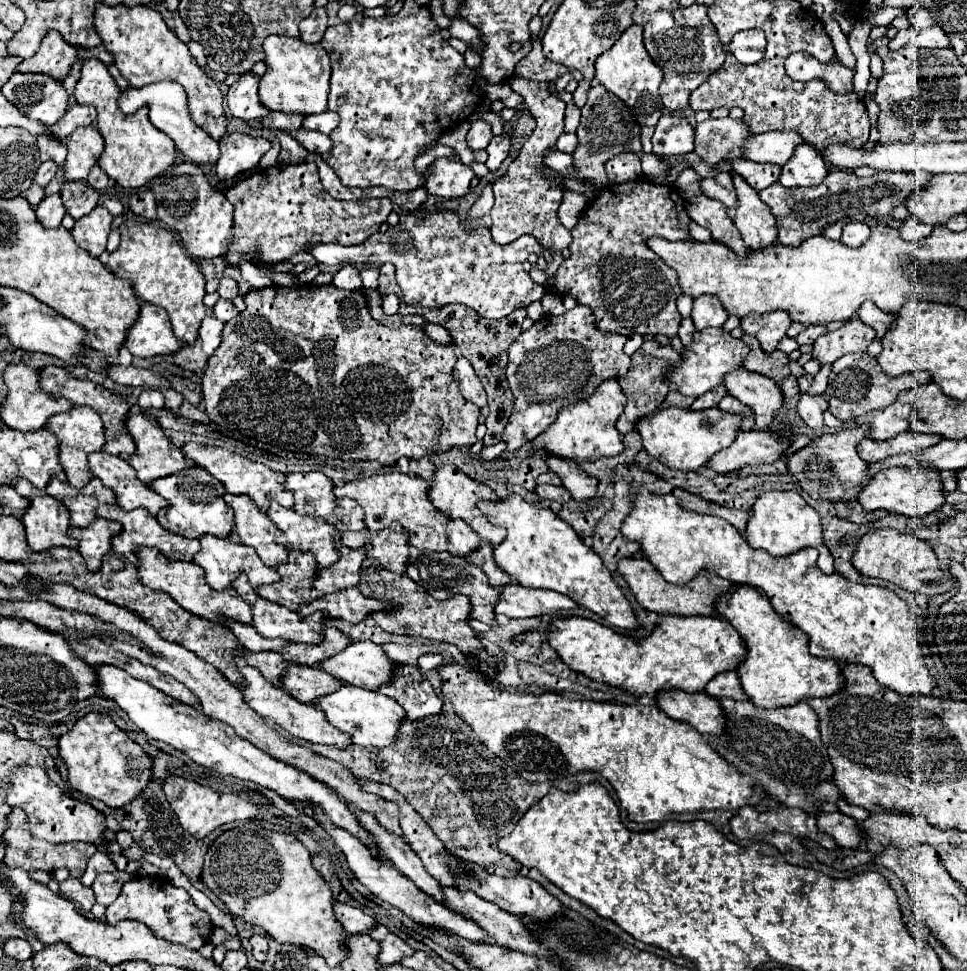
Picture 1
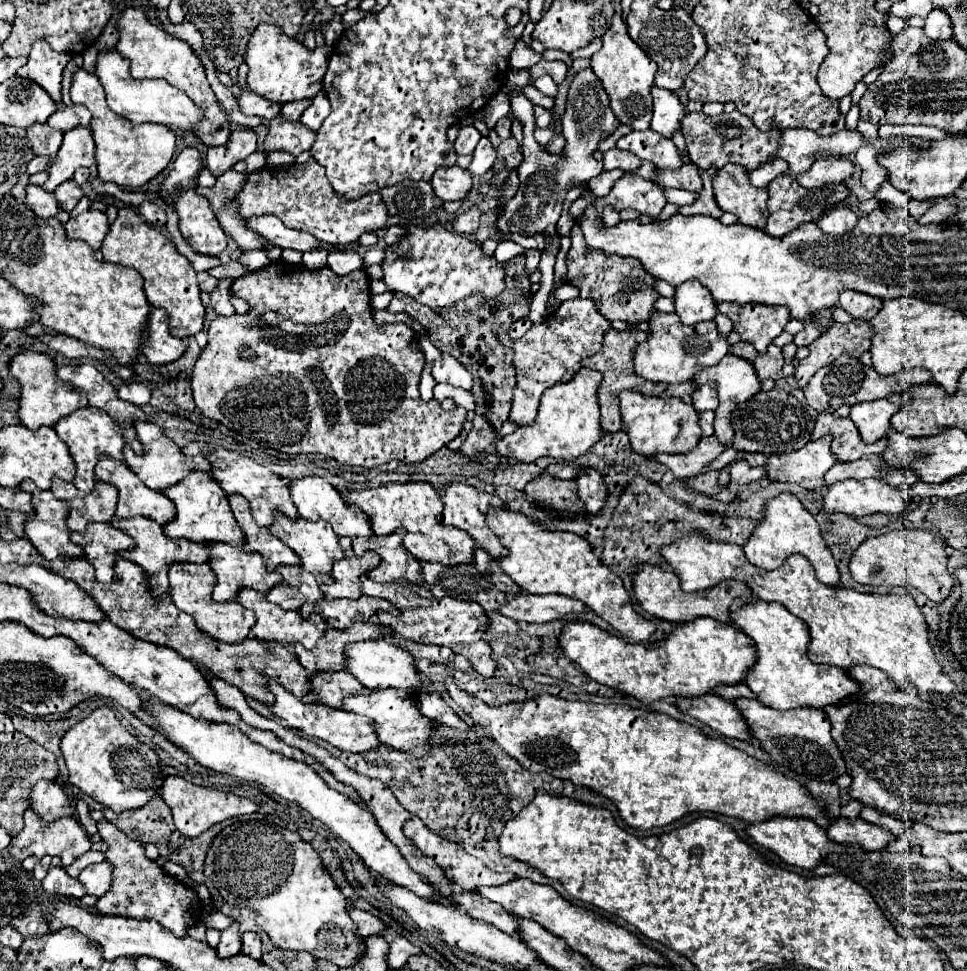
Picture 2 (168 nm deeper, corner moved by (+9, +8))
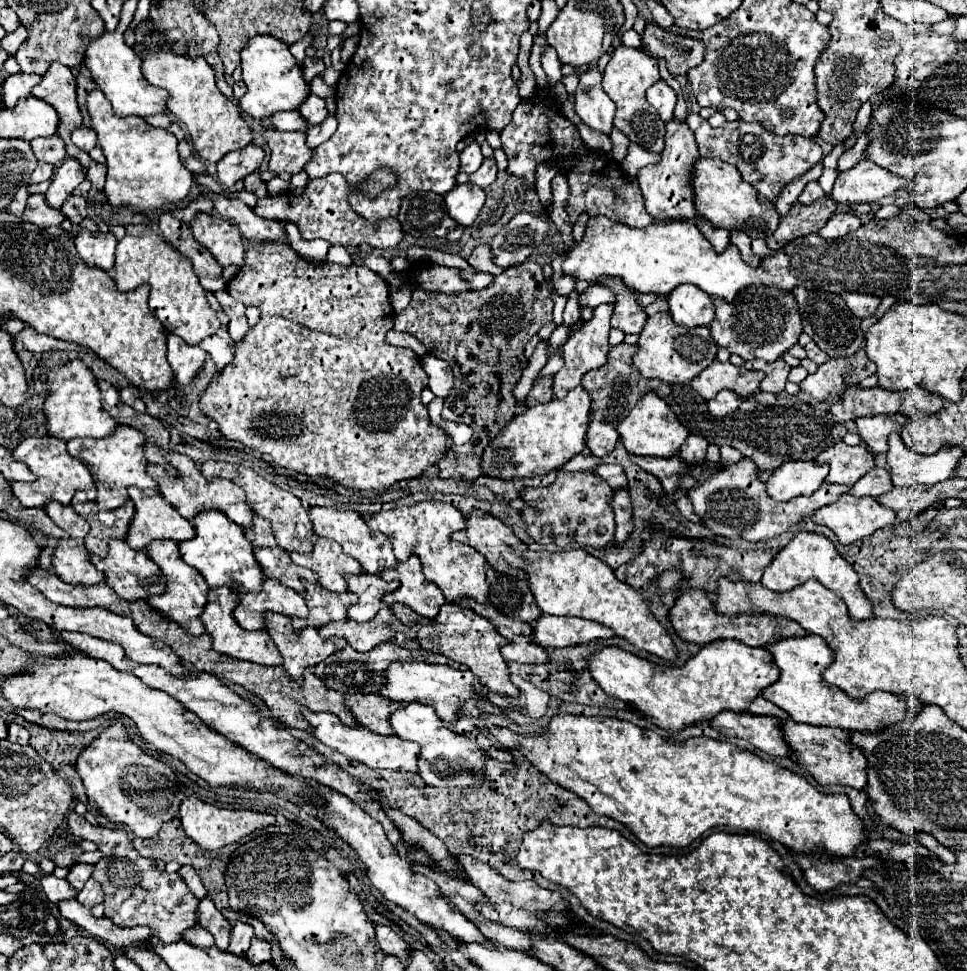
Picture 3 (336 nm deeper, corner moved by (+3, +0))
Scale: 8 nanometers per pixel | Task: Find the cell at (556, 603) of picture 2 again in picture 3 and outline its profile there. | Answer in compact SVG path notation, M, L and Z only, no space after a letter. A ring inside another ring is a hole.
M542 614L532 628L532 642L538 642L546 648L564 648L574 644L584 644L600 638L610 638L614 632L608 626L598 622L590 622L584 618L566 618L566 616L552 616Z

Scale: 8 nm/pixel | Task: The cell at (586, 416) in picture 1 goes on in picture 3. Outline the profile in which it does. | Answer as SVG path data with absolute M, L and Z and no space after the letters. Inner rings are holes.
M582 386L568 392L564 400L550 400L516 414L494 442L484 448L482 470L500 478L532 478L562 468L572 456L586 448L586 430L590 422L590 396Z

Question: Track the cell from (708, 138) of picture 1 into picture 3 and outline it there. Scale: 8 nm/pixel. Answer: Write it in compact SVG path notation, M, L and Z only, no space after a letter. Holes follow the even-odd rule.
M688 114L686 124L694 132L700 156L716 156L724 162L734 164L740 170L744 182L754 184L762 200L774 202L776 196L780 194L780 188L786 182L808 172L816 162L822 160L822 148L818 146L816 140L808 140L794 134L776 136L754 122L736 120L736 122L726 122L722 128L710 128L708 120L704 120L702 116Z

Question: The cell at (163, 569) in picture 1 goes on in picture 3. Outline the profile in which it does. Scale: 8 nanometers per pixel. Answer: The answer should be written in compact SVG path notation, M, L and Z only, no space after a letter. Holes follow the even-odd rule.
M226 586L208 592L208 604L204 606L200 618L202 618L206 632L212 636L214 650L218 650L220 654L238 658L238 660L248 660L248 662L256 662L256 664L264 664L264 666L280 666L282 658L280 658L278 648L274 646L270 634L266 630L262 634L252 634L252 630L242 630L232 616L234 606L236 606L236 598Z

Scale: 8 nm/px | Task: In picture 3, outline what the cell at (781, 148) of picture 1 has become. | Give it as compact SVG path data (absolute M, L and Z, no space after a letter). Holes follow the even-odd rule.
M812 180L812 182L806 184L804 192L800 194L800 202L802 202L802 204L812 204L814 200L818 200L818 198L822 198L822 196L824 196L824 190L820 188L820 184L818 184L816 180Z

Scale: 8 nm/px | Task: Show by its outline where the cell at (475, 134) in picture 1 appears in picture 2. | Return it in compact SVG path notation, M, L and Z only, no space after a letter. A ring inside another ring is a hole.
M464 126L464 128L460 128L458 138L456 138L456 142L454 142L456 154L472 154L480 138L482 138L482 136L480 136L480 132L478 132L474 126Z

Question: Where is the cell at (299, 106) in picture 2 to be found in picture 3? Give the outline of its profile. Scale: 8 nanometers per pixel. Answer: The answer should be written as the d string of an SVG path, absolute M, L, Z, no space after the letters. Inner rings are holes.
M310 96L310 98L300 106L300 114L302 114L302 118L306 120L308 126L314 126L314 124L320 124L322 118L326 118L328 110L326 110L326 104L324 104L322 98Z

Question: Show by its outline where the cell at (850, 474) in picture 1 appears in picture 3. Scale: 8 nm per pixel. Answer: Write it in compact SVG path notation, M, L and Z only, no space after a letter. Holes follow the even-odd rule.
M814 460L786 462L766 482L766 492L772 500L786 502L794 496L810 496L826 480L828 466Z

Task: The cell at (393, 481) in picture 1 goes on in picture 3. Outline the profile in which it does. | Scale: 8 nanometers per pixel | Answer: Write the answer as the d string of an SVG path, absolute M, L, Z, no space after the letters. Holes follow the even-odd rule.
M424 500L412 506L398 506L386 512L372 514L366 524L370 526L370 530L378 530L388 536L394 548L394 556L400 562L408 560L410 554L416 554L422 560L426 580L434 582L444 592L448 602L454 602L460 596L470 596L478 602L486 602L488 562L472 546L464 546L450 538L452 532L462 530L466 526L462 512L458 512L452 504L438 500Z

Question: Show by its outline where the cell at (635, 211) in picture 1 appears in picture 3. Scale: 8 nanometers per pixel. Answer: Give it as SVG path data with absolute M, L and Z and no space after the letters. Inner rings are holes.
M602 278L602 282L596 284L610 288L616 296L616 302L612 304L614 306L612 328L620 328L622 332L630 332L630 334L640 334L648 314L638 304L638 292L630 290L630 286L622 286L618 278Z

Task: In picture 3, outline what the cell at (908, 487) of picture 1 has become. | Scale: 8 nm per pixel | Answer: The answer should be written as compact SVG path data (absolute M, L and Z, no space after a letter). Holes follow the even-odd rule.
M842 494L834 504L814 512L812 520L816 524L826 524L838 536L840 544L852 544L874 534L874 530L892 526L896 522L896 512L884 508L872 496L856 498L852 494Z

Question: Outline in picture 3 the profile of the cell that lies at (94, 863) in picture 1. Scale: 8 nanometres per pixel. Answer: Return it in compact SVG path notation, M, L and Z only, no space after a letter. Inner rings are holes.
M76 864L70 868L70 874L68 874L68 882L76 888L76 890L82 890L84 882L92 876L94 872L94 864Z

